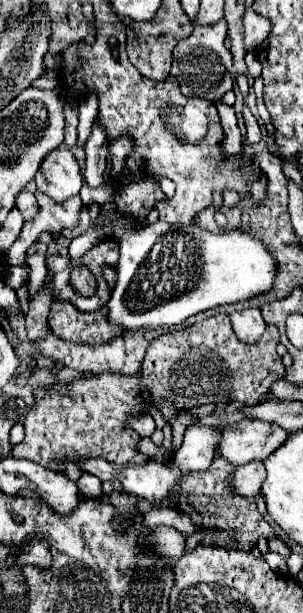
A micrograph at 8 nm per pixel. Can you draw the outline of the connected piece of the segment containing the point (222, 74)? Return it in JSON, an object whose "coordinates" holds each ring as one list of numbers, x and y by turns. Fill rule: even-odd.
{"coordinates":[[220,19,210,27,194,27,190,37,180,41,174,49,174,61,170,75,178,79,180,89,188,97,198,99,216,99,222,97,228,89,232,89,232,53,224,45,226,39,226,21]]}

